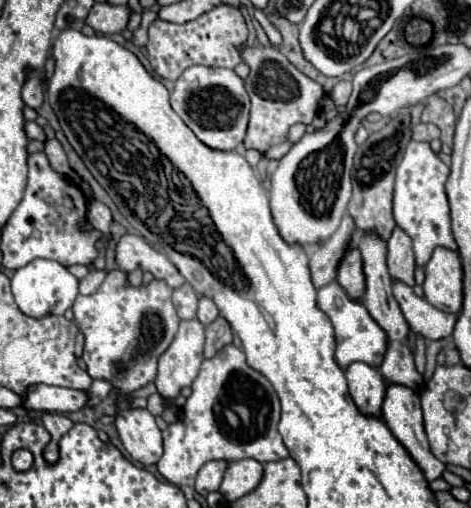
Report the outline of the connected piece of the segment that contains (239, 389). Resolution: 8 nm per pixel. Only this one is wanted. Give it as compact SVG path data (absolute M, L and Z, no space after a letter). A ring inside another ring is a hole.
M228 345L216 357L202 361L202 369L192 383L192 395L184 405L184 417L168 425L168 429L164 431L164 455L158 461L158 471L166 481L178 487L192 487L200 467L214 459L238 461L252 457L260 463L286 459L288 449L284 447L282 437L276 429L278 421L280 403L276 391L264 375L248 367L242 349ZM220 405L232 409L242 423L238 425L238 429L234 429L234 441L226 441L230 439L226 435L228 429L224 431L224 427L218 423L216 407Z

